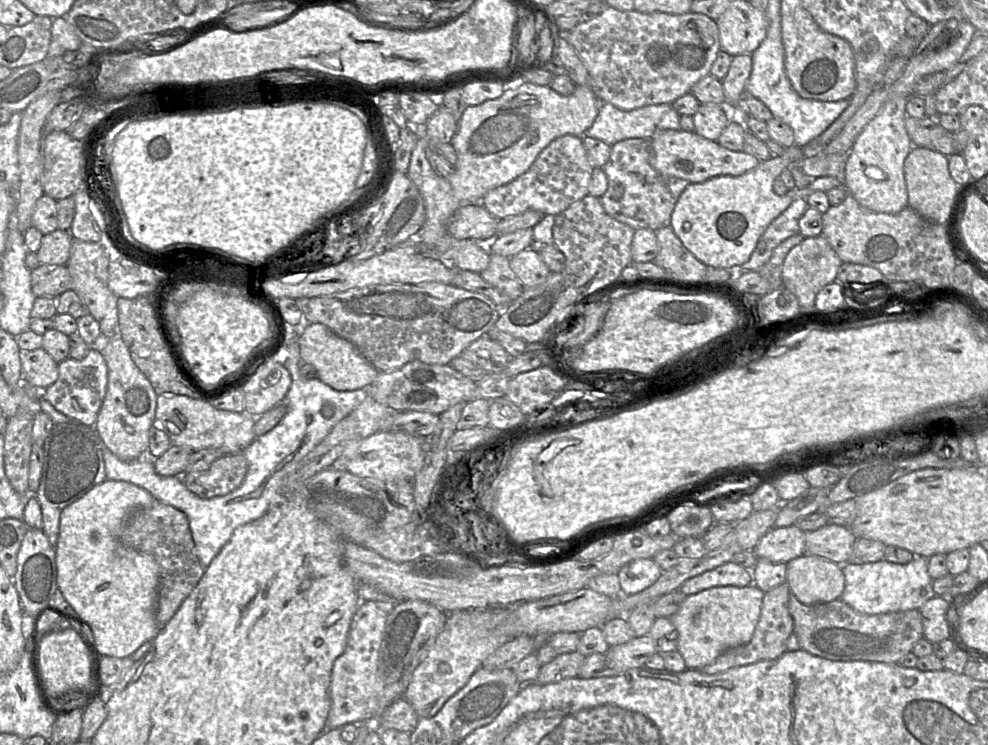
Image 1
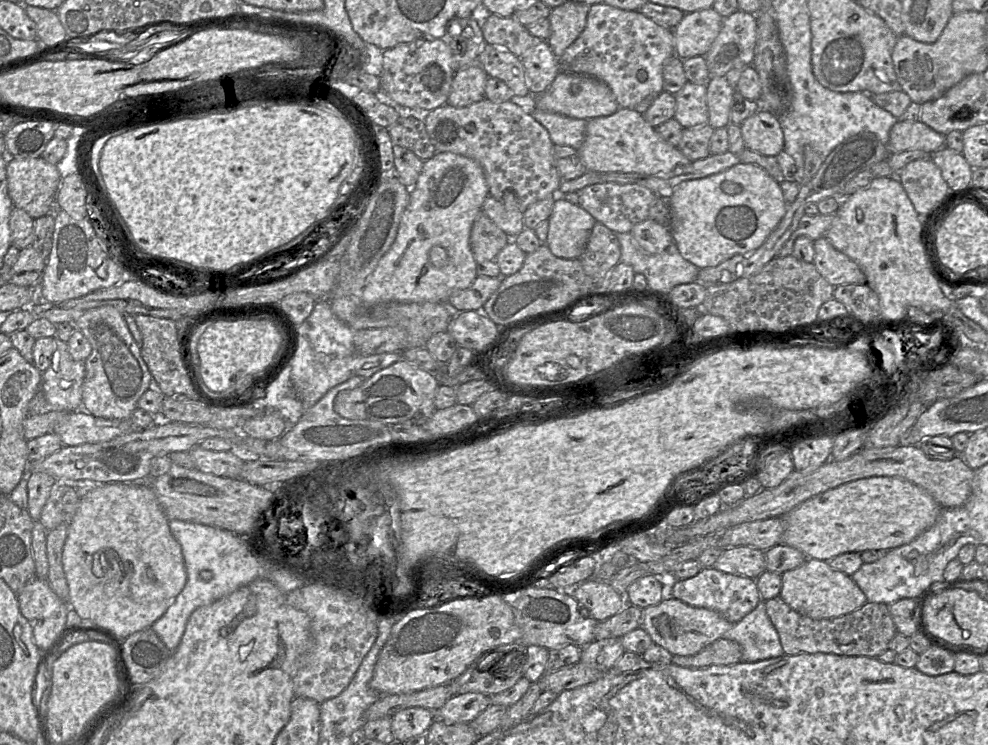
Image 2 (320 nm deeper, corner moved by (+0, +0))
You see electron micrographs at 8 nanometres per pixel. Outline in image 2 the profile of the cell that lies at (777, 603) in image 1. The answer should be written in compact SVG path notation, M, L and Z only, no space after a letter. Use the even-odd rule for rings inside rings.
M720 638L699 653L691 656L674 655L672 663L687 668L707 668L712 665L733 665L742 661L740 645L732 640Z

